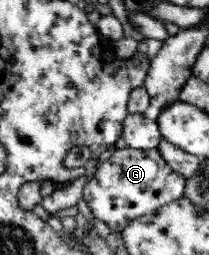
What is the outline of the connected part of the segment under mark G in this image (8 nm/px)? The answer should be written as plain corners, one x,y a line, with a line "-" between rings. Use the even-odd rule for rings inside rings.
121,145
84,185
83,199
96,219
120,233
132,219
179,201
184,196
185,183
186,178
169,166
157,148
140,150

